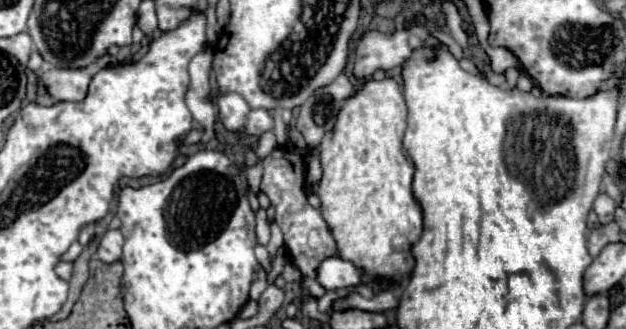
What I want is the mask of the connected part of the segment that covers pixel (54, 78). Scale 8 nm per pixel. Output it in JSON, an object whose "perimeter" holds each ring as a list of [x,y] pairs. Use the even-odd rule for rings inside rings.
{"perimeter":[[[45,69],[39,73],[39,85],[57,101],[81,101],[91,81],[87,69]]]}

